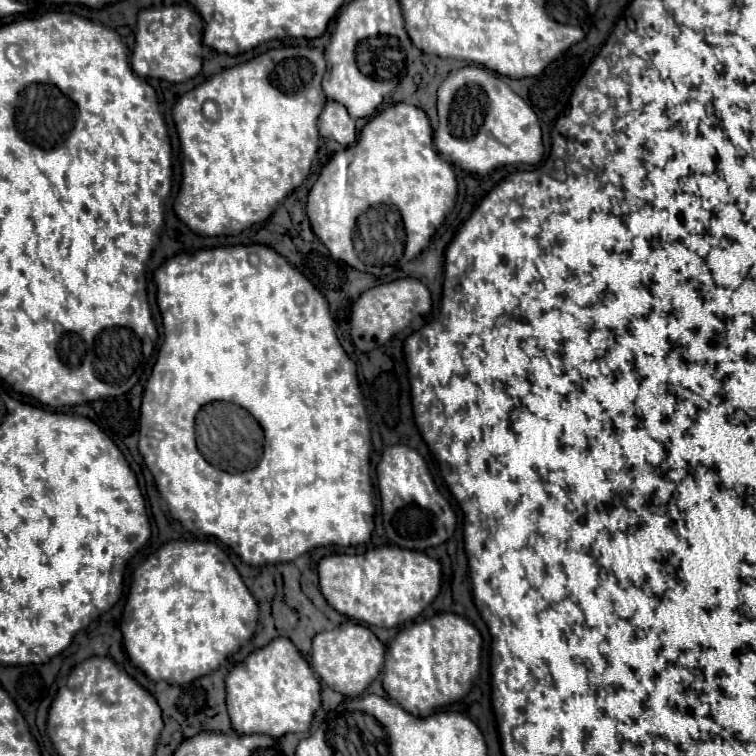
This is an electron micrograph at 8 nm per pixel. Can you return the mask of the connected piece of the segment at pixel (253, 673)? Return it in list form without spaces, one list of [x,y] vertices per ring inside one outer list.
[[[277,637],[269,645],[251,651],[225,677],[227,709],[237,733],[265,733],[281,737],[311,727],[313,713],[321,705],[319,677],[289,637]]]

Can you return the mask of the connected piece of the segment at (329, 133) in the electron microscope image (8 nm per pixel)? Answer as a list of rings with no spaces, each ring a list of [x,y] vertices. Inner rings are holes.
[[[327,99],[323,113],[319,115],[319,133],[327,139],[335,139],[341,145],[355,141],[355,119],[347,113],[343,105]]]

